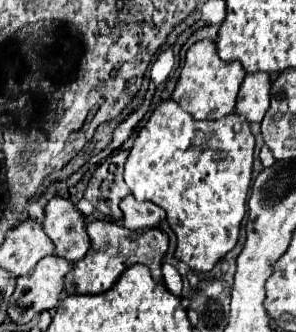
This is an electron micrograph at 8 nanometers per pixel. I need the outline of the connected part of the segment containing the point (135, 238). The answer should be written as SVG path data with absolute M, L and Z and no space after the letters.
M93 221L87 225L87 235L91 239L91 247L89 247L87 255L81 261L77 261L65 277L65 291L69 295L109 291L115 285L115 281L119 279L119 275L135 263L147 265L151 269L151 277L155 281L163 283L161 261L163 261L163 255L167 251L167 245L169 245L165 231L161 231L157 227L143 229L143 231L141 229L131 231L131 229L125 229L113 221Z

